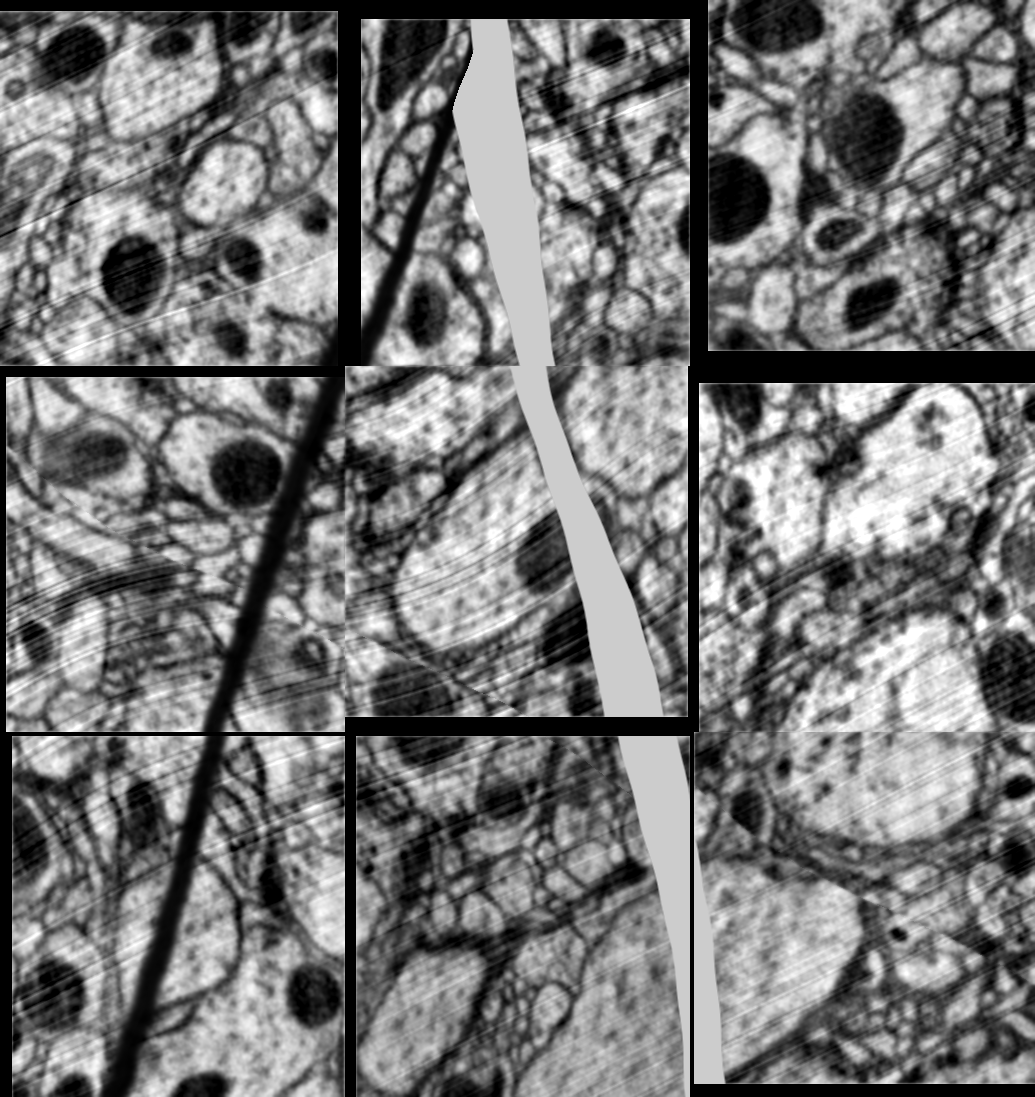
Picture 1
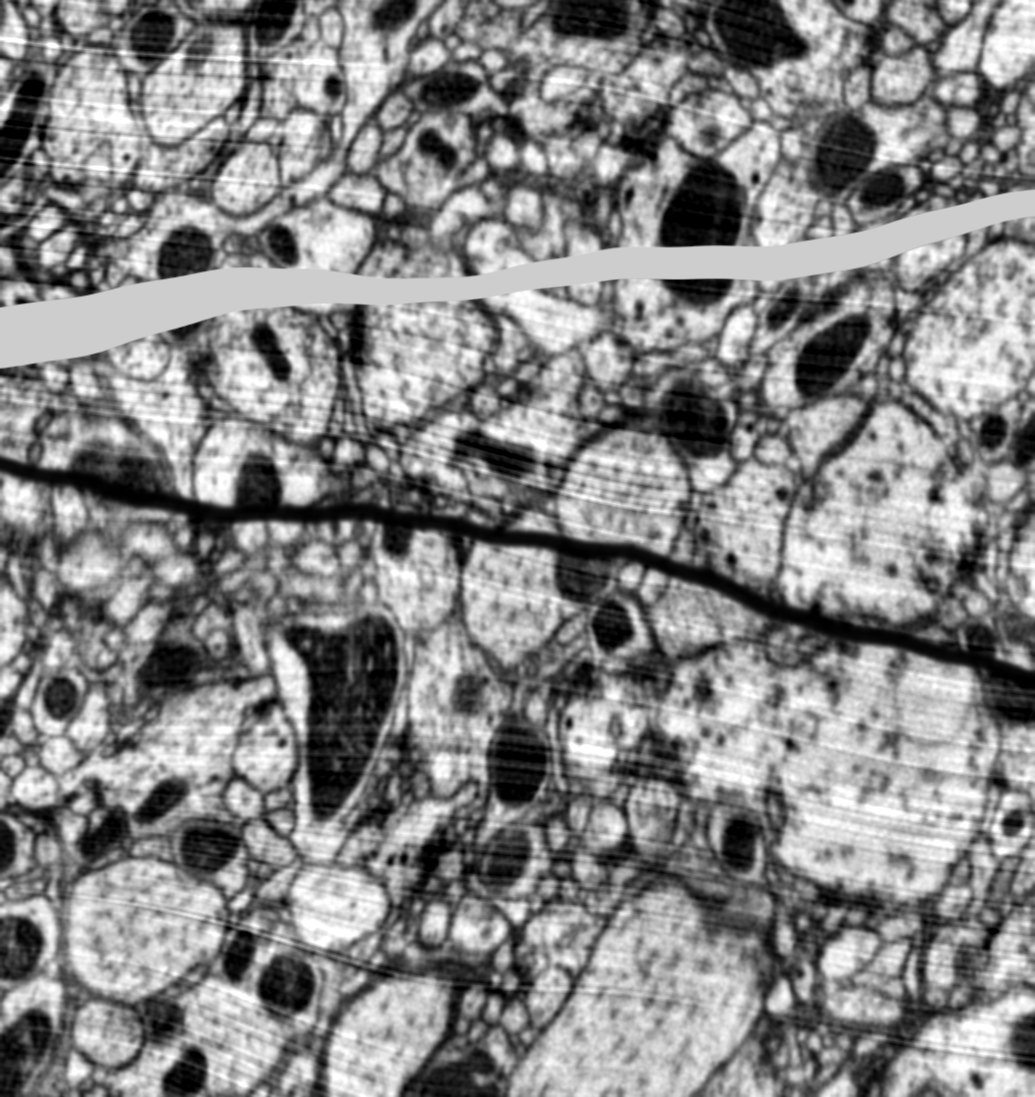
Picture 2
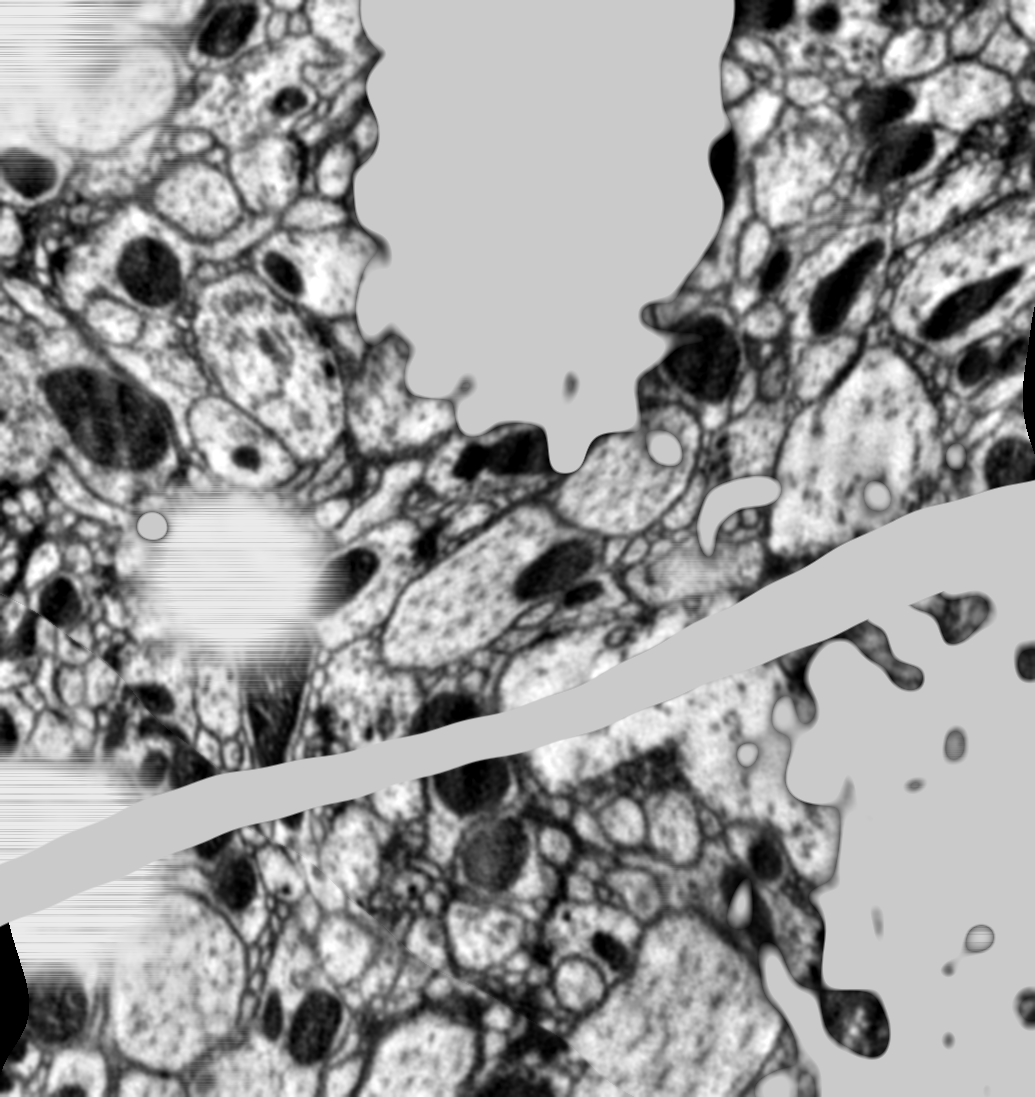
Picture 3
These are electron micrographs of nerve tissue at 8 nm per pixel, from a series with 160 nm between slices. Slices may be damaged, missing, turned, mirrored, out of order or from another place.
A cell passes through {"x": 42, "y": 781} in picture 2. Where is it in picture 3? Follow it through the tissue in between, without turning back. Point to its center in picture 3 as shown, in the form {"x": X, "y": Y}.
{"x": 54, "y": 745}

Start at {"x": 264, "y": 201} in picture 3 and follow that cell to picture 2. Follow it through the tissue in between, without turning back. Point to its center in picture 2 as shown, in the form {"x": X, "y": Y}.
{"x": 302, "y": 147}

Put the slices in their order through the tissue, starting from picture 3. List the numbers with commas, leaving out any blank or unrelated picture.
3, 2, 1

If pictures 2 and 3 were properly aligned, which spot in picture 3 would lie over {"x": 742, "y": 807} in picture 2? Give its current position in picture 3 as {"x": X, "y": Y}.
{"x": 760, "y": 810}

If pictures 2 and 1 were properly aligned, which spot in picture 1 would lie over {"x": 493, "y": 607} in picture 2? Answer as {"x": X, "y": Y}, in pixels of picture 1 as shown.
{"x": 425, "y": 612}

